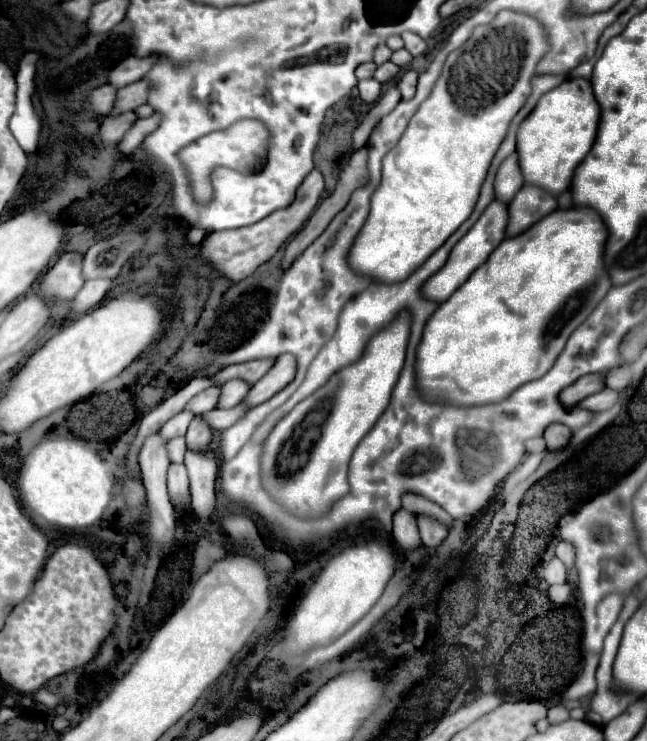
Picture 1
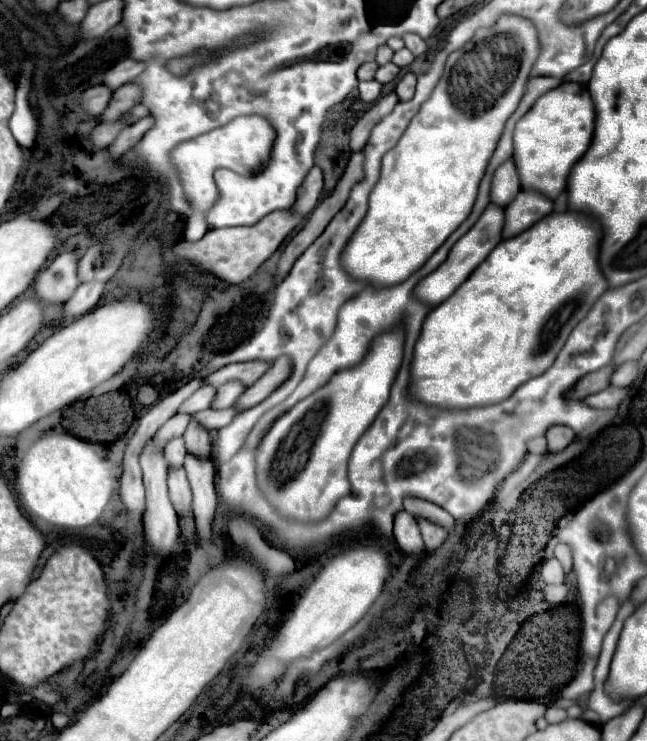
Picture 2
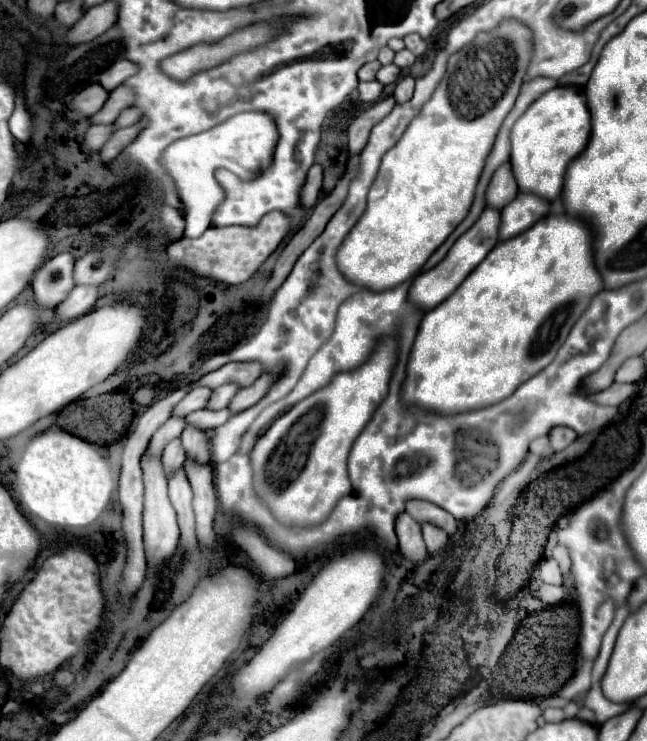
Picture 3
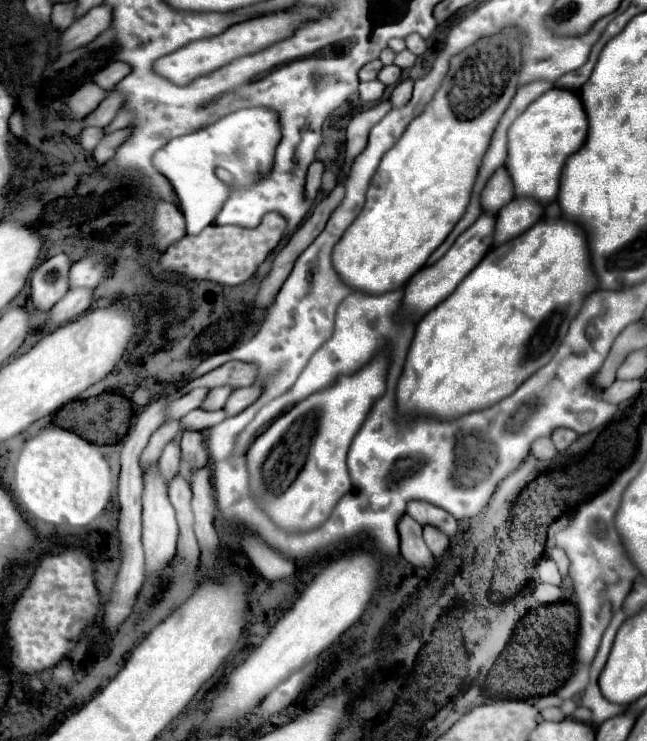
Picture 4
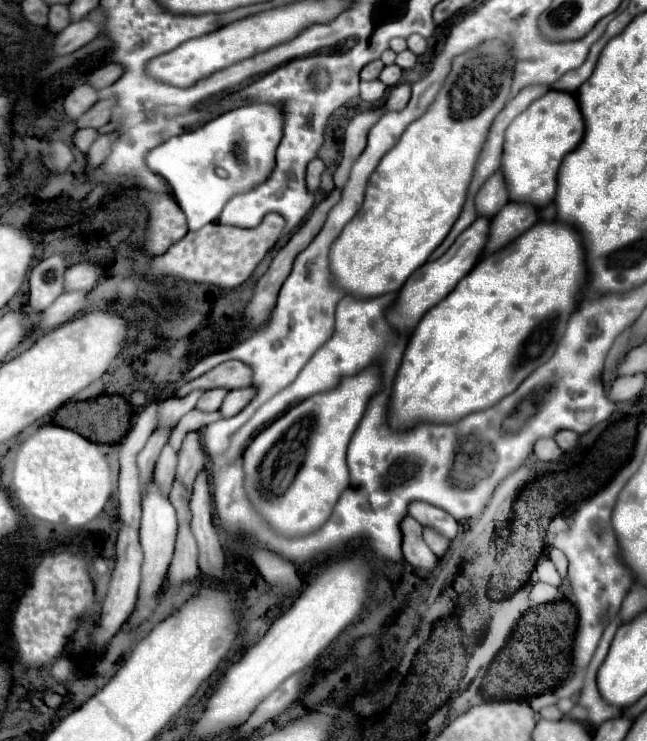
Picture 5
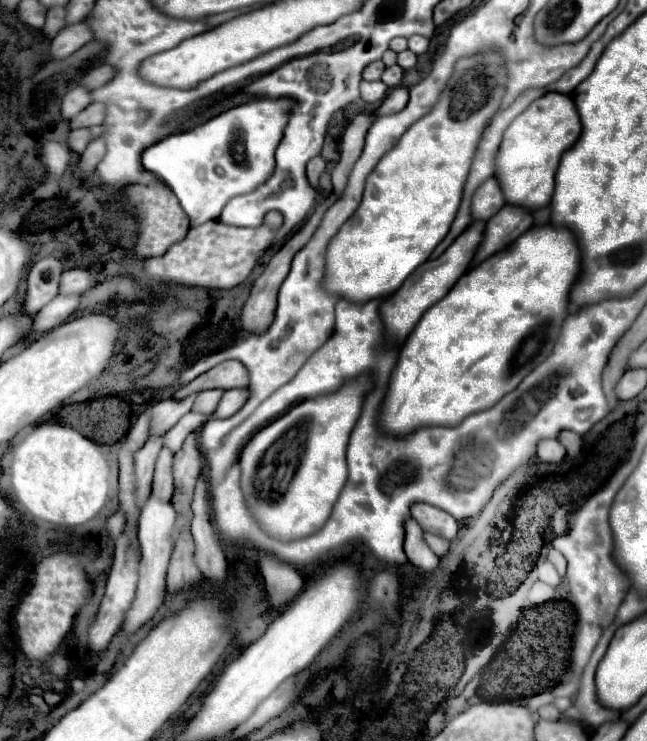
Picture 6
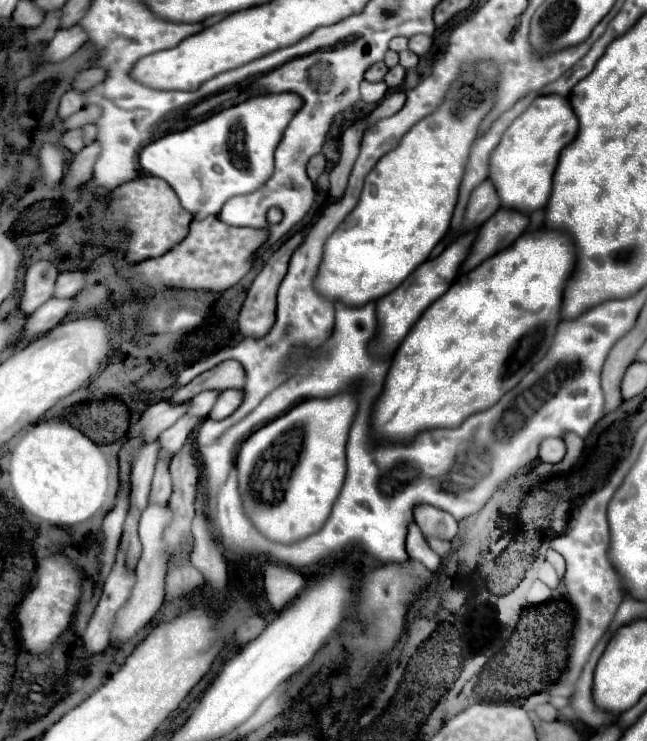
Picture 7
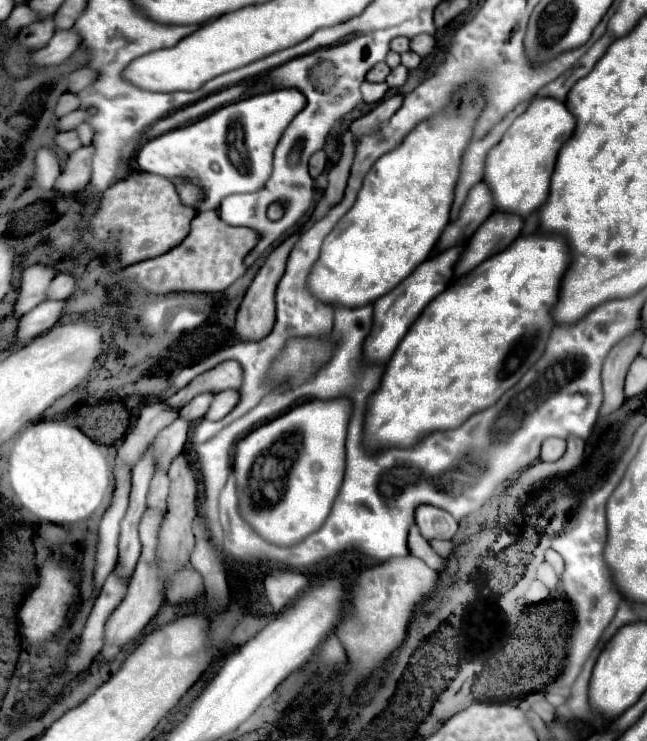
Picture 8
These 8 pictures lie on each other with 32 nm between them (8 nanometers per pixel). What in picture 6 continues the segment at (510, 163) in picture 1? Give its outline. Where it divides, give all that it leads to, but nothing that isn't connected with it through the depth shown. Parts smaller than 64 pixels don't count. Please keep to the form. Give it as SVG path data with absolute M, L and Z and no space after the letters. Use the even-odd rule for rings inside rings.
M496 176L488 178L472 198L472 218L474 220L490 220L502 206L506 204L504 194Z

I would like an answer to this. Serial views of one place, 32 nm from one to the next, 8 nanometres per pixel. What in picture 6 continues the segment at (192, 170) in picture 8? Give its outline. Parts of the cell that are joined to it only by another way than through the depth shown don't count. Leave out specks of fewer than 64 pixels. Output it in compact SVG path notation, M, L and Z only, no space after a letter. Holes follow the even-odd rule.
M250 100L188 132L168 136L162 144L154 144L144 152L142 162L146 170L172 188L190 218L190 226L218 220L232 196L256 190L274 172L274 152L282 140L290 106L290 100ZM216 168L222 168L224 174L220 176Z

